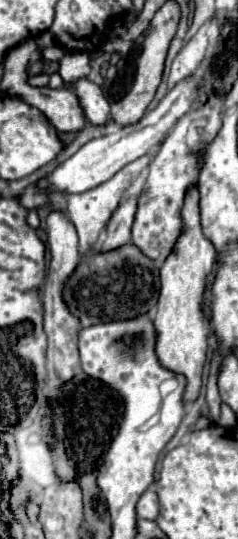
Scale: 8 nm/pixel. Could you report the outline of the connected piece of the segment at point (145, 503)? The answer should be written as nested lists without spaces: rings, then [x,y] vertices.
[[[148,489],[142,493],[142,497],[138,499],[138,505],[136,505],[136,515],[140,519],[156,519],[158,517],[158,499],[156,499],[154,489]]]

